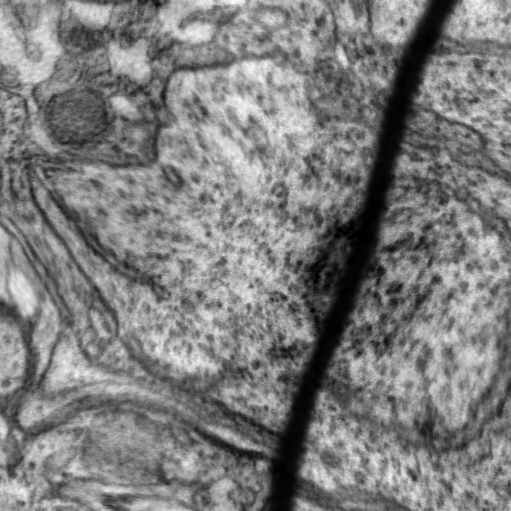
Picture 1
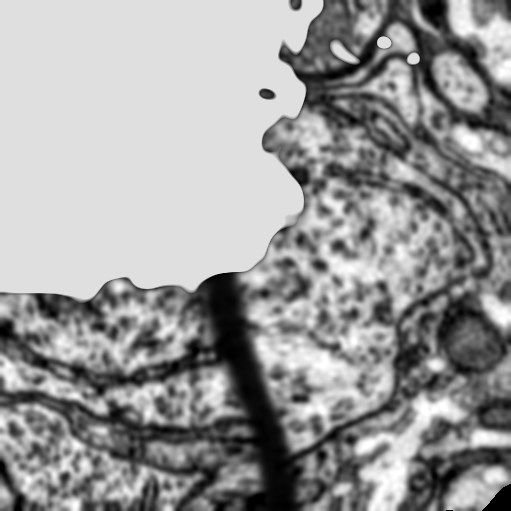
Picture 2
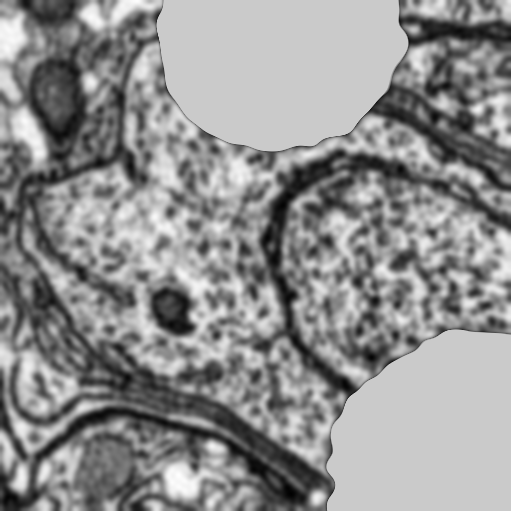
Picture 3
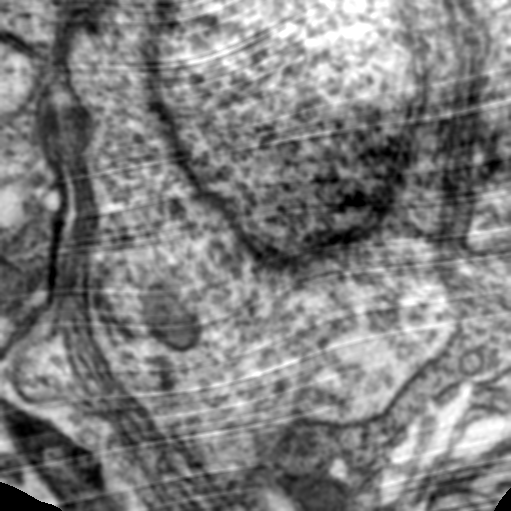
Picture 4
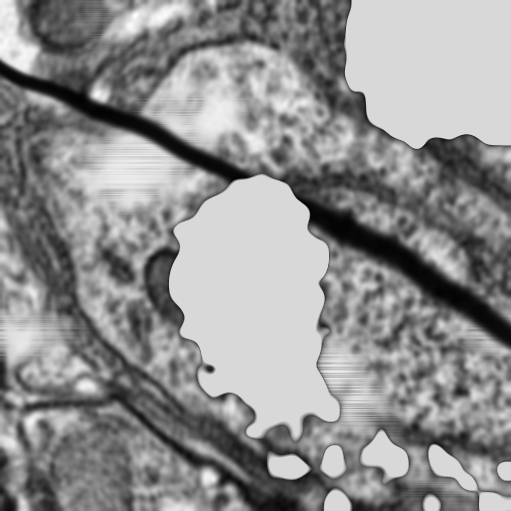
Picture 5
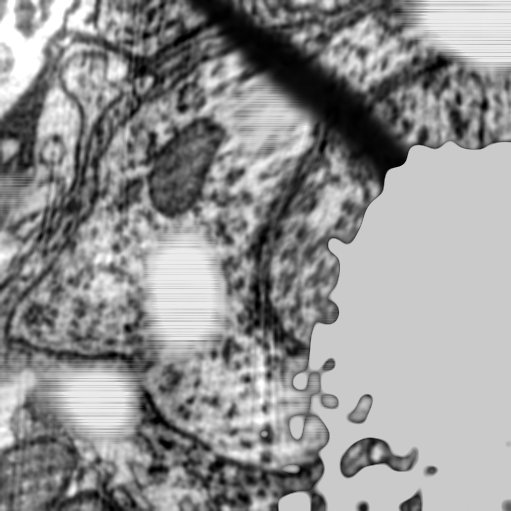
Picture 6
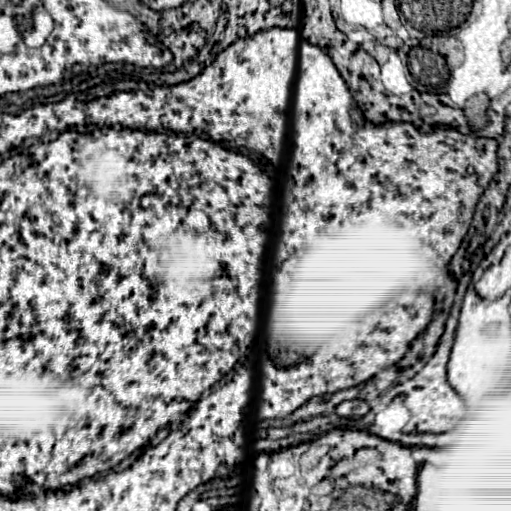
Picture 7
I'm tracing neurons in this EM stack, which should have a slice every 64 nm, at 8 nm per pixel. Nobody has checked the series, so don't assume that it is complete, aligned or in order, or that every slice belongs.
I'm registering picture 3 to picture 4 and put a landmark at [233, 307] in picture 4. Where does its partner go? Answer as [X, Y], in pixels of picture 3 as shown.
[216, 266]

